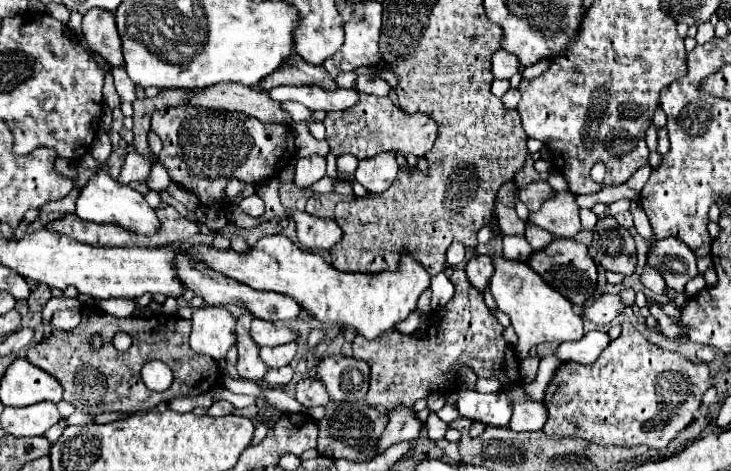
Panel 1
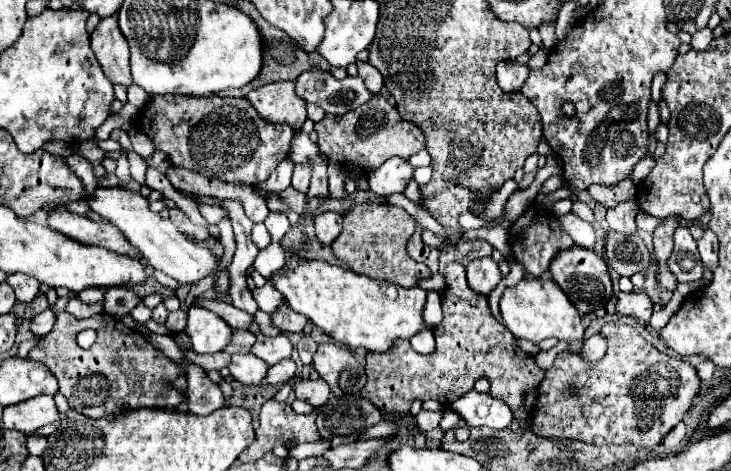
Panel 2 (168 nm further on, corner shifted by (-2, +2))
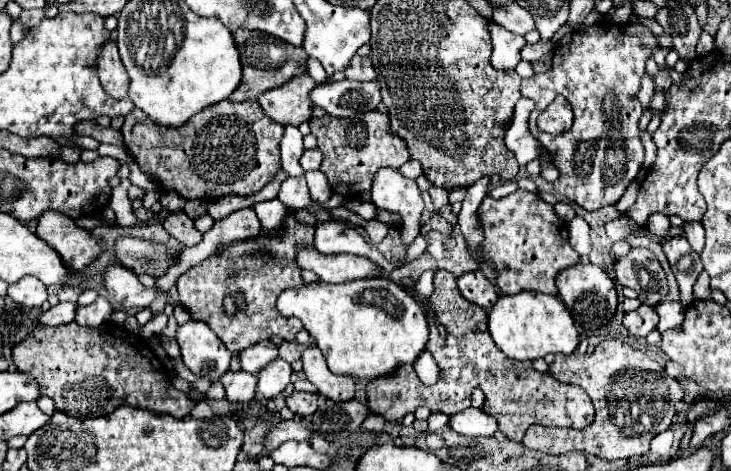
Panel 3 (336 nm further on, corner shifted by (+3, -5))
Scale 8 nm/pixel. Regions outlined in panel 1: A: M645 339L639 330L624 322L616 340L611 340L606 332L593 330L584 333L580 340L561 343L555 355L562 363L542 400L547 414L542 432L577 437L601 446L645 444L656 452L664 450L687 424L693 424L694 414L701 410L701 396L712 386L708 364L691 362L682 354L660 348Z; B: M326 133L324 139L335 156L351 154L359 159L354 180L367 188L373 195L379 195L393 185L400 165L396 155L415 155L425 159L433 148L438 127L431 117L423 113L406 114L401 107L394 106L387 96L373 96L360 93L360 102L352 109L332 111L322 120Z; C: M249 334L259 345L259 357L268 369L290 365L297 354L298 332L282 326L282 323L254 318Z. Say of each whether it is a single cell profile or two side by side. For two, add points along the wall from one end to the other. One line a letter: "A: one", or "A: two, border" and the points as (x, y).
A: two, border (611, 340), (591, 364), (582, 364), (573, 360), (562, 363)
B: two, border (395, 155), (391, 152), (382, 152), (360, 161)
C: two, border (295, 341), (277, 345), (260, 347)

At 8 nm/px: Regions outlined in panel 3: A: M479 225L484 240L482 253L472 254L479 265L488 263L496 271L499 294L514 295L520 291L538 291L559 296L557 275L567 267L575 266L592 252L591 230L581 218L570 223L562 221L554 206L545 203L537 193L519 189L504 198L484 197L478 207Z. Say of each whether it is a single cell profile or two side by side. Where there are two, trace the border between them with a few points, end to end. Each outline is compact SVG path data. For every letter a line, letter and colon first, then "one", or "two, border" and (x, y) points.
A: two, border (567, 224), (569, 244), (581, 258)

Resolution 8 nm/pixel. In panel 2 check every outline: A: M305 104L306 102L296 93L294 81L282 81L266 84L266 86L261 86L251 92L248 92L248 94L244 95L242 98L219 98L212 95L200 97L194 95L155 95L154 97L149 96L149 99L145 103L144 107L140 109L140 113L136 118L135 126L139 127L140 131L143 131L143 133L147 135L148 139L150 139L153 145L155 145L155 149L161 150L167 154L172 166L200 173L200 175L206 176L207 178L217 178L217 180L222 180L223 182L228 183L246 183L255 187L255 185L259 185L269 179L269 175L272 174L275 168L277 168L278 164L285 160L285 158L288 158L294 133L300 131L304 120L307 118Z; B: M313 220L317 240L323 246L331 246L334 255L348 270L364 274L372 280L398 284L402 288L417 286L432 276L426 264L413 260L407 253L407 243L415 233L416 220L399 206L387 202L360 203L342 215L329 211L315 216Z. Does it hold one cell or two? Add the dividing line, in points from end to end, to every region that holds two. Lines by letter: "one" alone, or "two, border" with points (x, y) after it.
A: two, border (244, 96), (266, 121), (287, 123), (295, 131)
B: two, border (342, 215), (341, 231), (331, 245)

